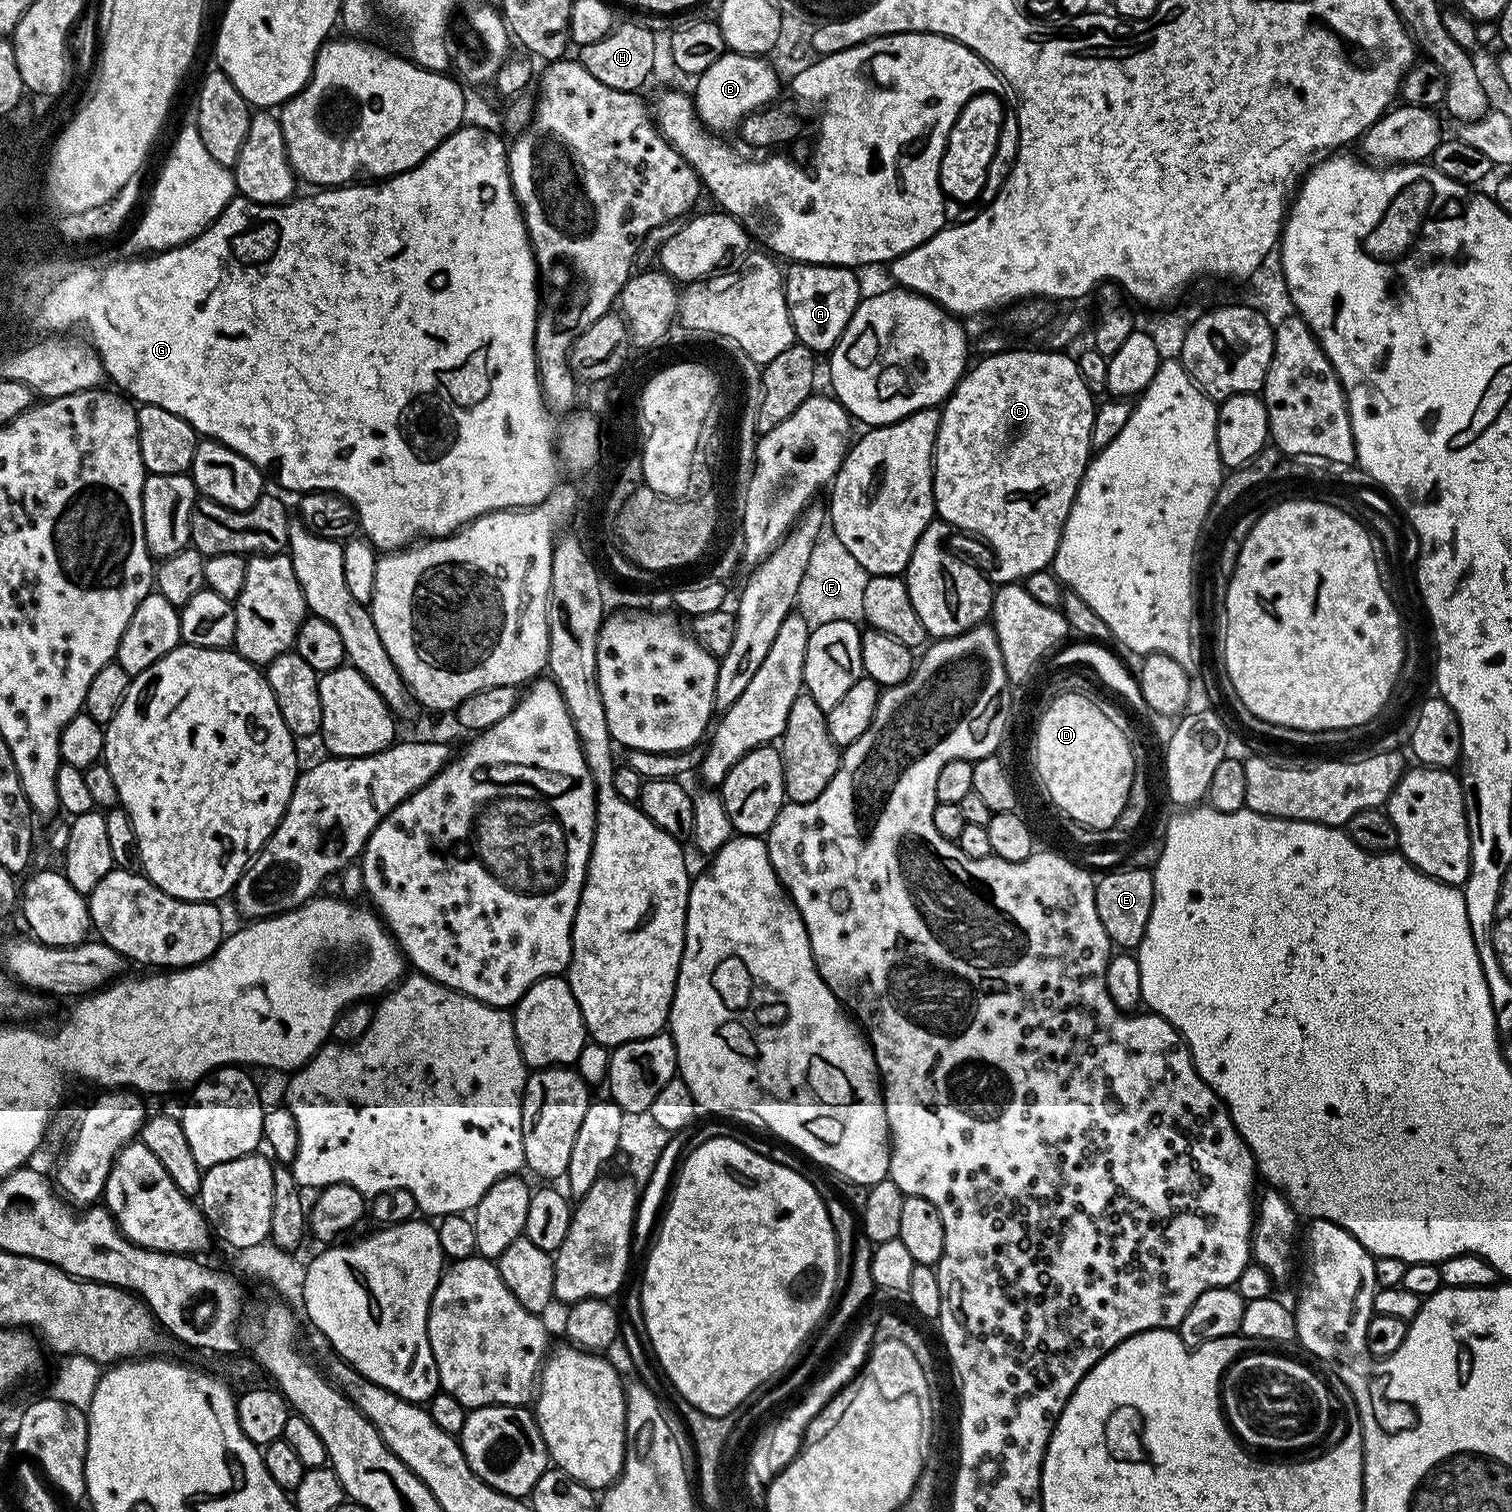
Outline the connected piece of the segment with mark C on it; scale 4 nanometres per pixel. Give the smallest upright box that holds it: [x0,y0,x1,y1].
[932,350,1097,585]

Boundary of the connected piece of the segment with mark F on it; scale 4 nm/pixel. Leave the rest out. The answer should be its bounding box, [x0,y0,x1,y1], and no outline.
[796,530,868,625]

